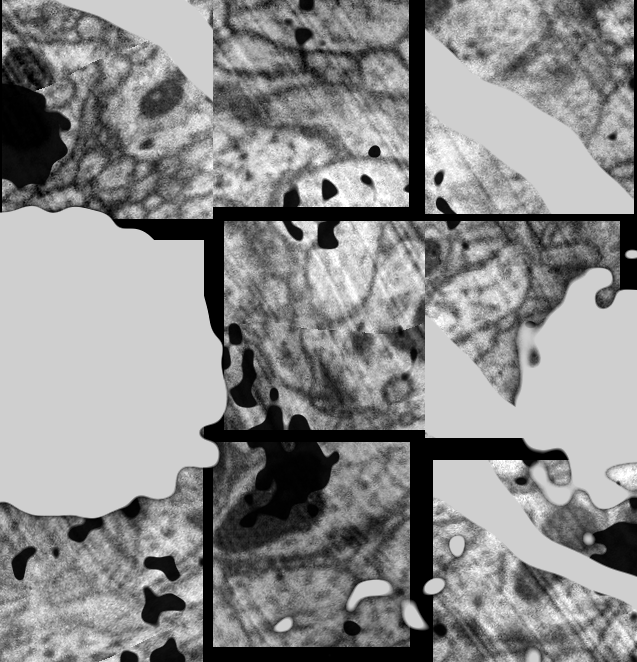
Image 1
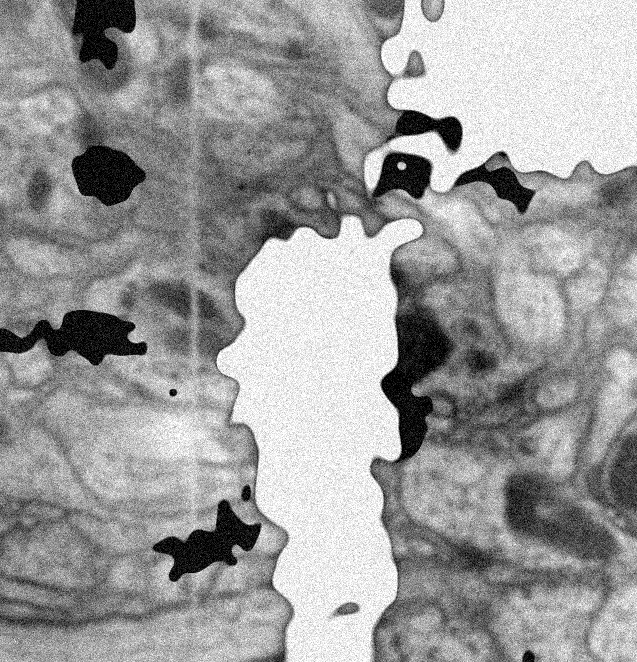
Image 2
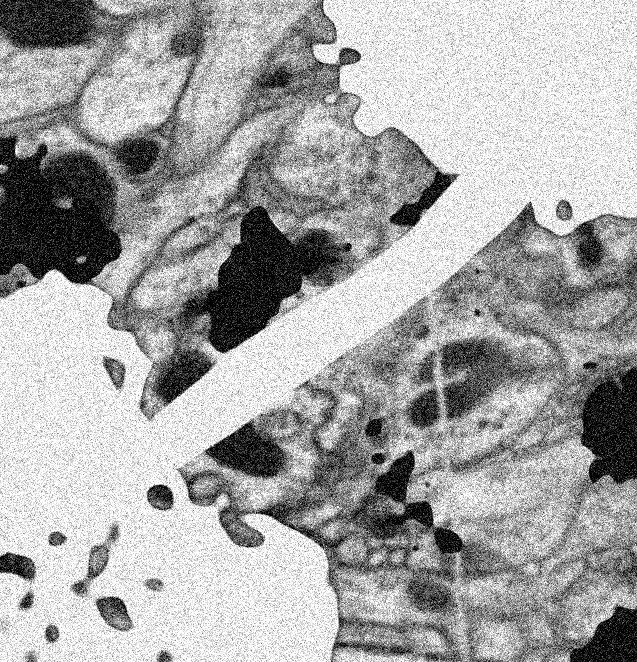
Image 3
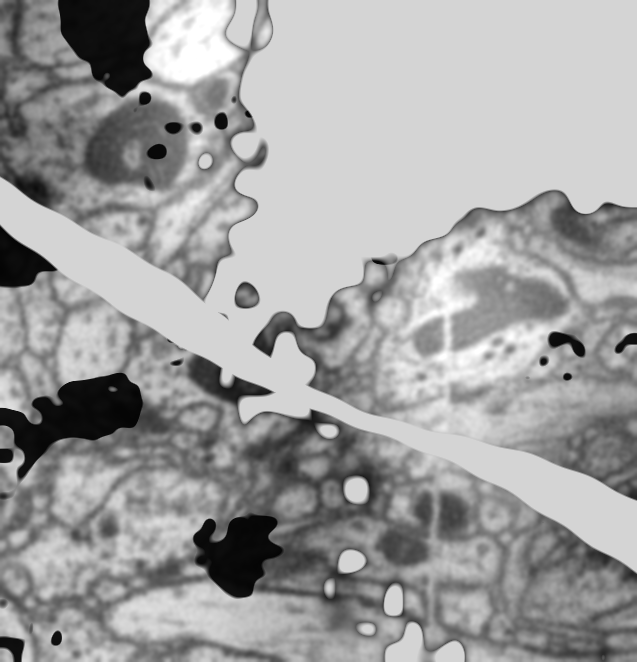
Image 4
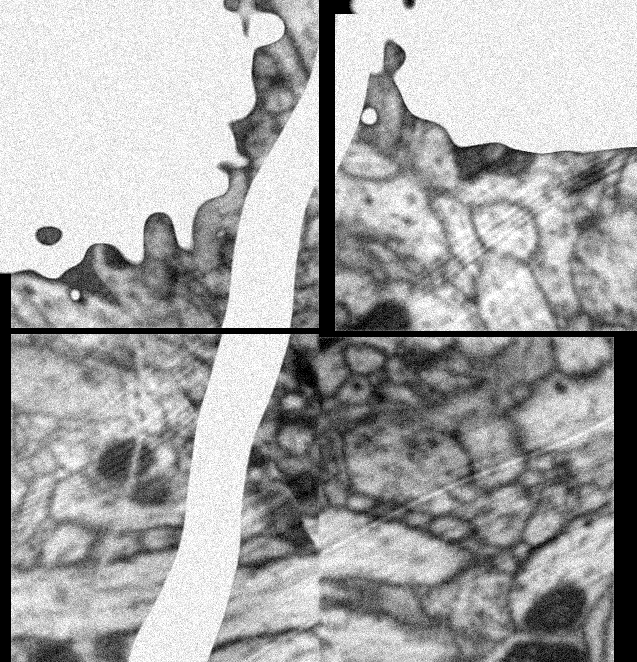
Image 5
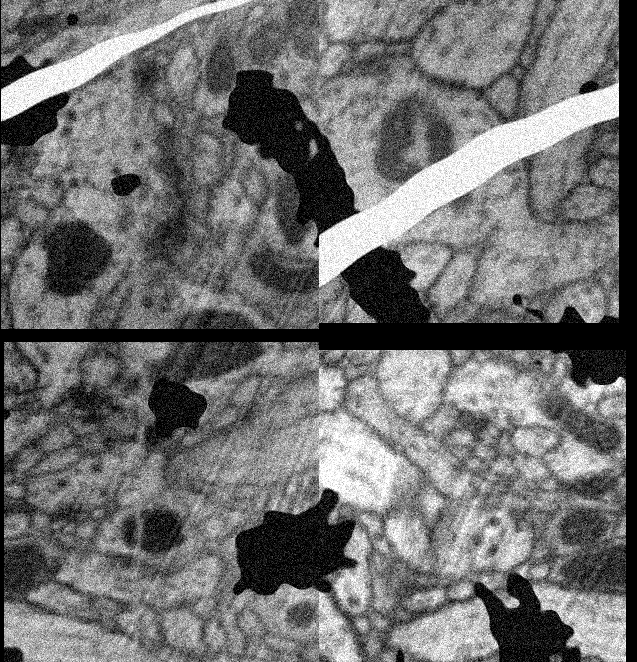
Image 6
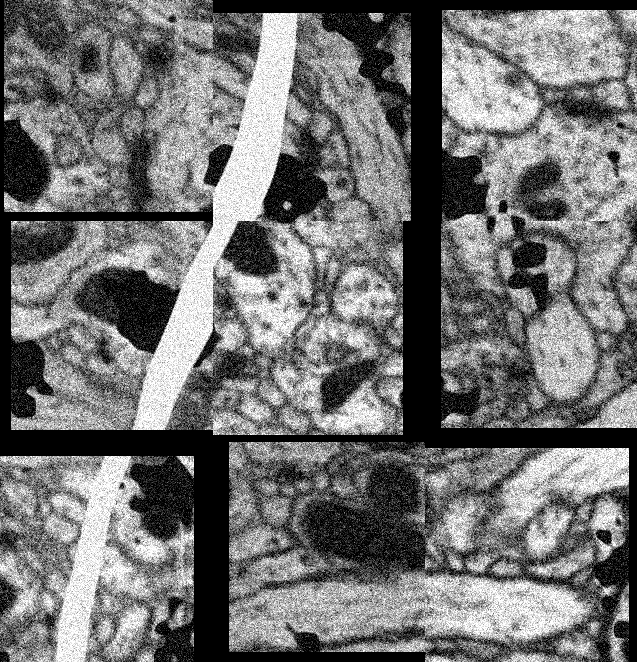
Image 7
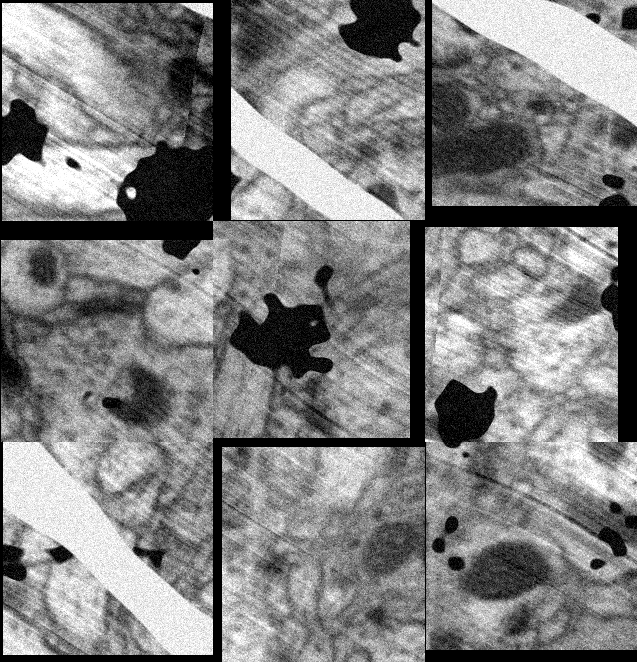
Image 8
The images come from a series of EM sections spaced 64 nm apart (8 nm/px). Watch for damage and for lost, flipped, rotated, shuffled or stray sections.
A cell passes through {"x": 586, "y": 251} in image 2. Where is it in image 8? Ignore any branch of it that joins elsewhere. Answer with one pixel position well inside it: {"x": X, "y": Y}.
{"x": 122, "y": 463}

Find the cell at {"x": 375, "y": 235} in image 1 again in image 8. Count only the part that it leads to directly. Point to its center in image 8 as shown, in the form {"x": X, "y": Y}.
{"x": 76, "y": 597}

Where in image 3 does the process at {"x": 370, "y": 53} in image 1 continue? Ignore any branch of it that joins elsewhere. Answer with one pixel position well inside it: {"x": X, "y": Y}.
{"x": 429, "y": 642}

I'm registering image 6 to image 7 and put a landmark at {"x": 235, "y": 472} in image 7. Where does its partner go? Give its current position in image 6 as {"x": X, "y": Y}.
{"x": 126, "y": 512}

